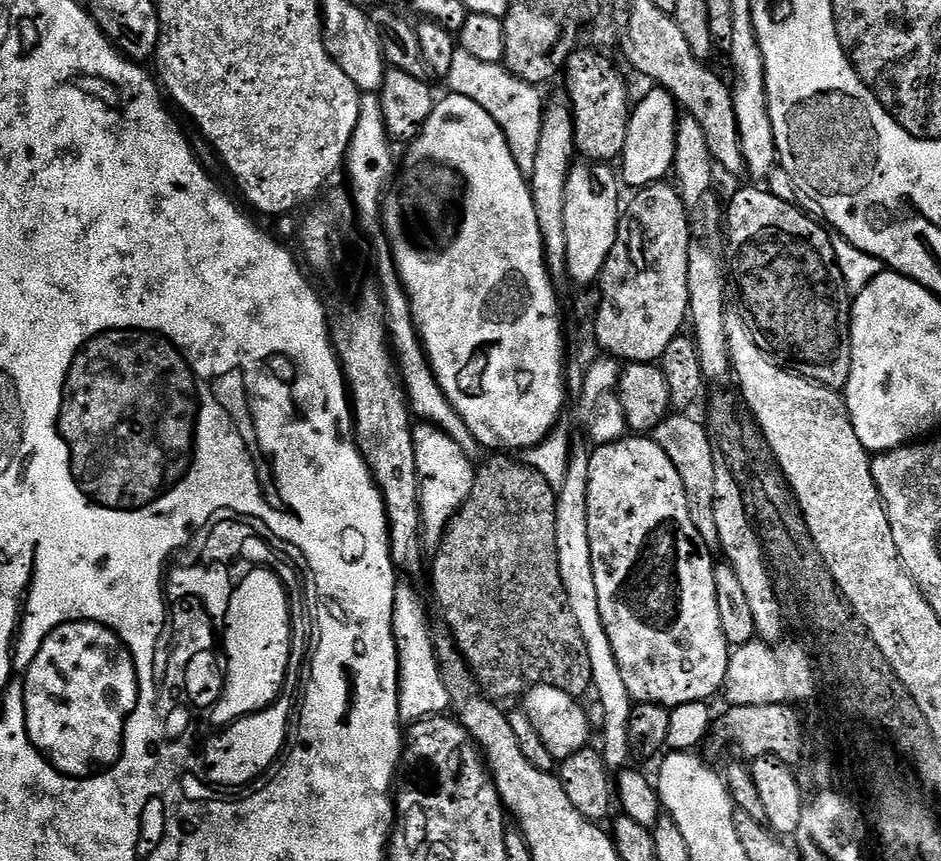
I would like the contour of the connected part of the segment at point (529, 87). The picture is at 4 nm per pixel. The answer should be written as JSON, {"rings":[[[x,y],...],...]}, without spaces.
{"rings":[[[457,50],[454,54],[446,83],[449,84],[449,89],[453,93],[472,99],[479,109],[483,104],[488,104],[488,108],[492,108],[492,112],[496,112],[496,117],[492,121],[503,133],[509,151],[516,148],[516,153],[512,155],[513,159],[520,156],[520,160],[524,160],[524,164],[534,164],[534,158],[538,154],[538,138],[542,119],[541,89],[537,85],[528,84],[516,76],[512,76],[500,64],[478,62],[478,58],[474,58],[474,54],[463,50]]]}

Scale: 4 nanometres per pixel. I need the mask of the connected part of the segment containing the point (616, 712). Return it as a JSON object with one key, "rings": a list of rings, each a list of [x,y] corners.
{"rings":[[[569,474],[562,485],[562,491],[556,502],[556,553],[558,554],[558,570],[562,574],[562,586],[566,590],[566,598],[570,610],[574,614],[574,622],[578,622],[578,630],[582,630],[582,638],[586,642],[586,654],[590,658],[592,671],[592,688],[600,699],[600,708],[604,711],[604,748],[603,760],[609,769],[620,770],[625,767],[628,756],[633,755],[629,742],[628,726],[630,714],[634,707],[632,696],[626,690],[626,682],[622,682],[622,672],[618,670],[618,662],[614,658],[614,650],[604,629],[602,616],[598,610],[598,592],[594,586],[592,574],[592,555],[588,542],[588,515],[586,514],[585,494],[587,477],[580,474]]]}

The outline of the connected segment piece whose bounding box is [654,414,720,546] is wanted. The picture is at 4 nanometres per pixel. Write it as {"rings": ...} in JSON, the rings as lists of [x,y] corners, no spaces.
{"rings":[[[669,414],[654,429],[654,439],[656,444],[666,452],[666,458],[670,458],[670,462],[674,462],[674,470],[678,470],[678,478],[682,478],[690,518],[694,522],[698,534],[707,544],[716,546],[720,543],[718,526],[714,526],[714,498],[716,497],[714,470],[718,456],[717,453],[712,453],[713,437],[710,435],[709,429],[705,425],[704,428],[698,421],[691,420],[688,416]]]}

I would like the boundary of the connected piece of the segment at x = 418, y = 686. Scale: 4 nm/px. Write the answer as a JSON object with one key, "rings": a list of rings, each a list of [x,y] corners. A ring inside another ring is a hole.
{"rings":[[[401,583],[397,590],[400,593],[400,612],[393,609],[390,628],[400,628],[396,637],[396,654],[398,657],[398,680],[404,683],[404,696],[398,707],[403,719],[408,722],[421,720],[425,717],[439,716],[447,713],[450,708],[448,684],[444,680],[442,665],[438,655],[438,644],[432,641],[432,628],[428,625],[428,612],[414,589]]]}

